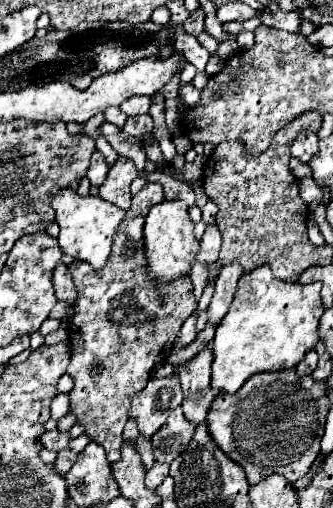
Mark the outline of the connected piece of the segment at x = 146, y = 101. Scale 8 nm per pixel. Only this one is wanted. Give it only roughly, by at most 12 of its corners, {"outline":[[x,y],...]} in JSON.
{"outline":[[132,96],[120,104],[128,116],[148,114],[152,100]]}

